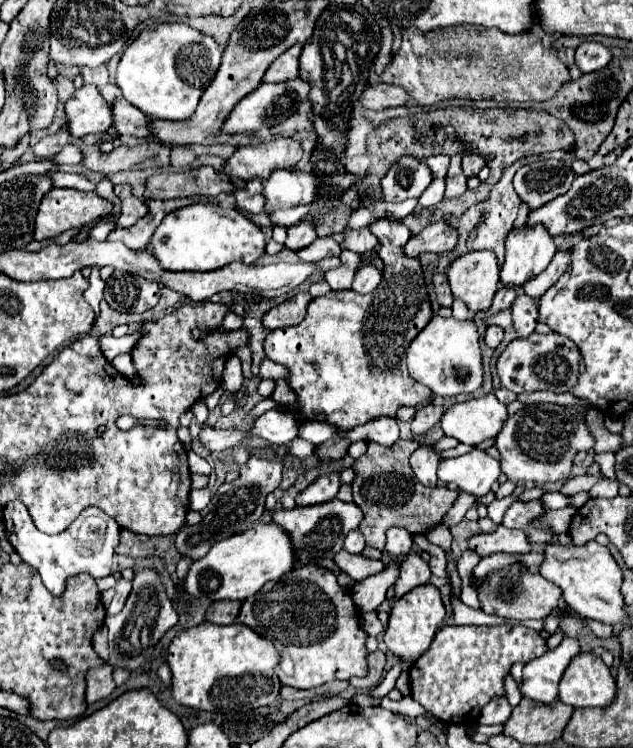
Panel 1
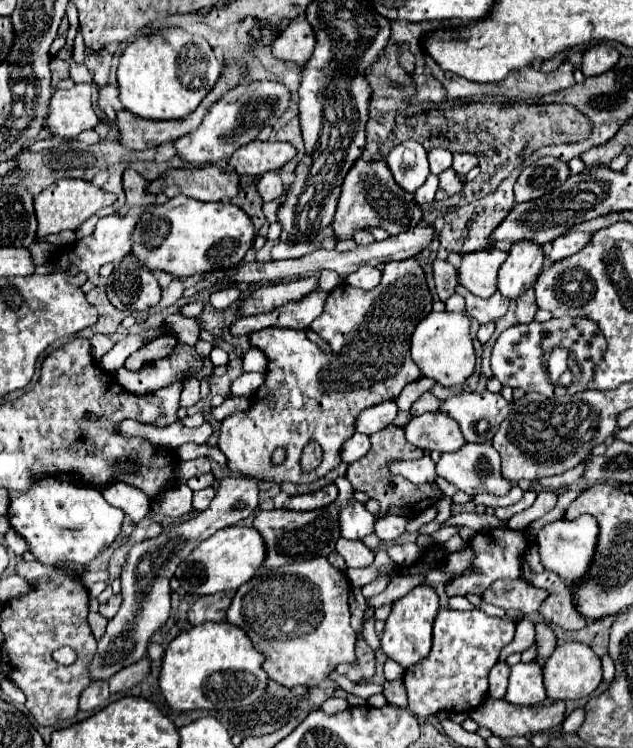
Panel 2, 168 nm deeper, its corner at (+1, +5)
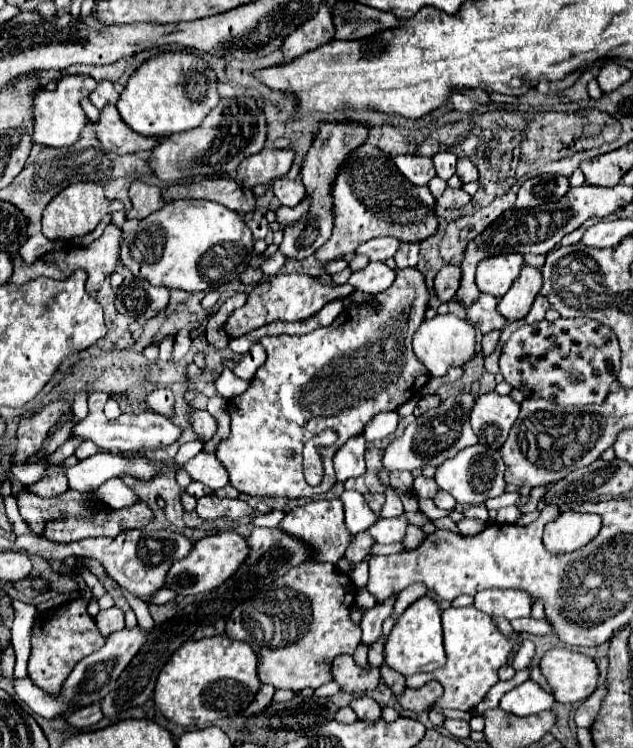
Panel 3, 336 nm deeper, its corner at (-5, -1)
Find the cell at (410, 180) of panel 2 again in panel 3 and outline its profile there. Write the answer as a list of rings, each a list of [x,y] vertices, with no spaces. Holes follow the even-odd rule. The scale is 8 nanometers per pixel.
[[[398,155],[394,163],[400,169],[400,173],[414,185],[428,185],[428,181],[436,175],[432,159],[422,155]]]

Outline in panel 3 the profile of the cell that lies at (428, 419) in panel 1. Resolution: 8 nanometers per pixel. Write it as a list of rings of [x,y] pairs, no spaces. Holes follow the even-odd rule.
[[[426,395],[426,397],[422,397],[422,399],[418,401],[418,405],[416,405],[416,409],[414,409],[414,415],[420,417],[422,413],[426,413],[428,409],[434,409],[434,407],[438,407],[438,405],[440,405],[438,395]]]

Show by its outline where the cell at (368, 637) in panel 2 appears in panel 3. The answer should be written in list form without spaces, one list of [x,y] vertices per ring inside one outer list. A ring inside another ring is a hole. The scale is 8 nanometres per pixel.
[[[386,663],[380,666],[381,678],[392,690],[395,696],[400,695],[406,688],[406,680],[403,675],[390,669]]]

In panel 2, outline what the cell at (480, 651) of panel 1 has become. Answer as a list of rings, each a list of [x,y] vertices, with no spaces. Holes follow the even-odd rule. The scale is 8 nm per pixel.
[[[444,609],[434,621],[434,643],[428,657],[408,667],[404,687],[408,691],[408,709],[418,717],[430,717],[438,711],[468,713],[488,697],[488,673],[498,663],[502,647],[516,633],[516,623],[508,617],[490,617],[478,609]]]

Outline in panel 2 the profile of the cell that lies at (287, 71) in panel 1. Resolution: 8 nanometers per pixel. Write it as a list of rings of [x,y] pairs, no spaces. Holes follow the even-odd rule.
[[[294,19],[272,45],[272,55],[280,61],[292,61],[302,67],[314,49],[314,33],[306,19]]]

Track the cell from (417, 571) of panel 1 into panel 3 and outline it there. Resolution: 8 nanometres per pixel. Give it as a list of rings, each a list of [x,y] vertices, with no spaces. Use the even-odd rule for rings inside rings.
[[[392,595],[382,605],[376,605],[372,609],[364,611],[364,617],[362,617],[362,641],[360,643],[372,645],[376,639],[382,637],[382,621],[392,615],[394,599],[396,599],[396,595]]]

